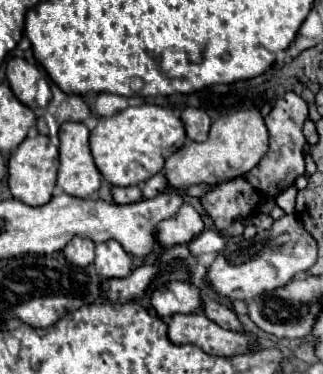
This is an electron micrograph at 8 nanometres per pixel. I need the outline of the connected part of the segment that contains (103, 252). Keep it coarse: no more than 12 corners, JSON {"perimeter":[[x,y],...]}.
{"perimeter":[[116,240],[96,244],[102,278],[126,278],[132,260]]}

